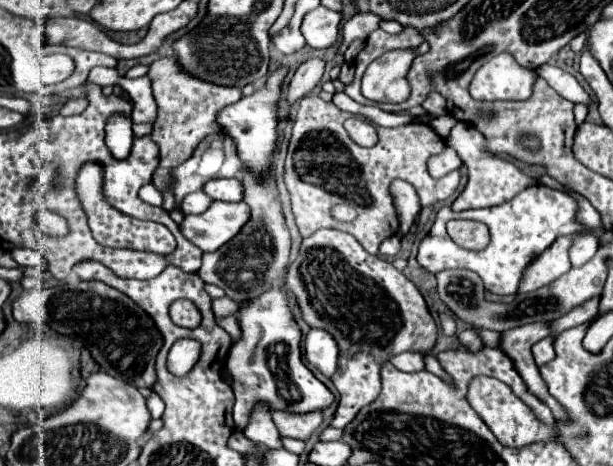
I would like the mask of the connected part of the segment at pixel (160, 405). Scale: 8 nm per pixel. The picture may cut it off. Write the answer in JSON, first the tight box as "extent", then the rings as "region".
{"extent":[147,393,165,419],"region":[[[151,393],[151,397],[147,399],[147,407],[149,407],[149,411],[151,411],[151,415],[153,415],[153,419],[159,419],[161,415],[163,415],[163,409],[165,409],[165,403],[155,395],[155,393]]]}

